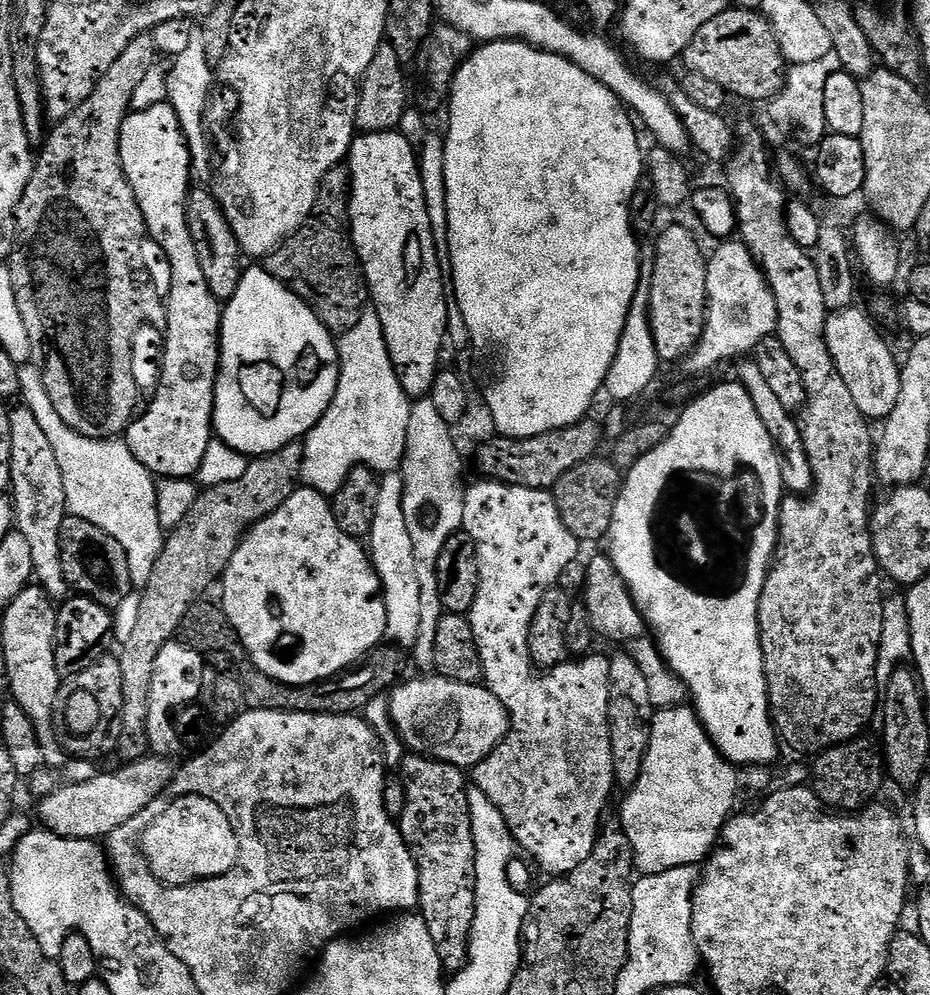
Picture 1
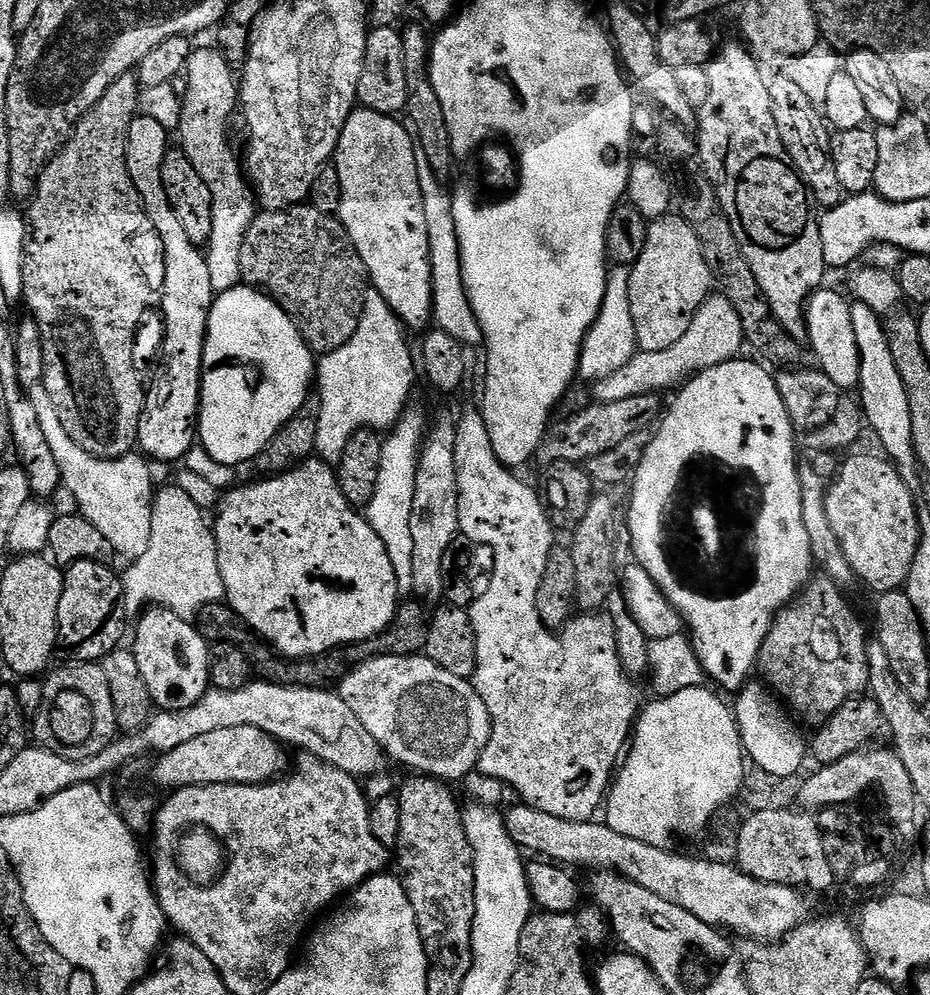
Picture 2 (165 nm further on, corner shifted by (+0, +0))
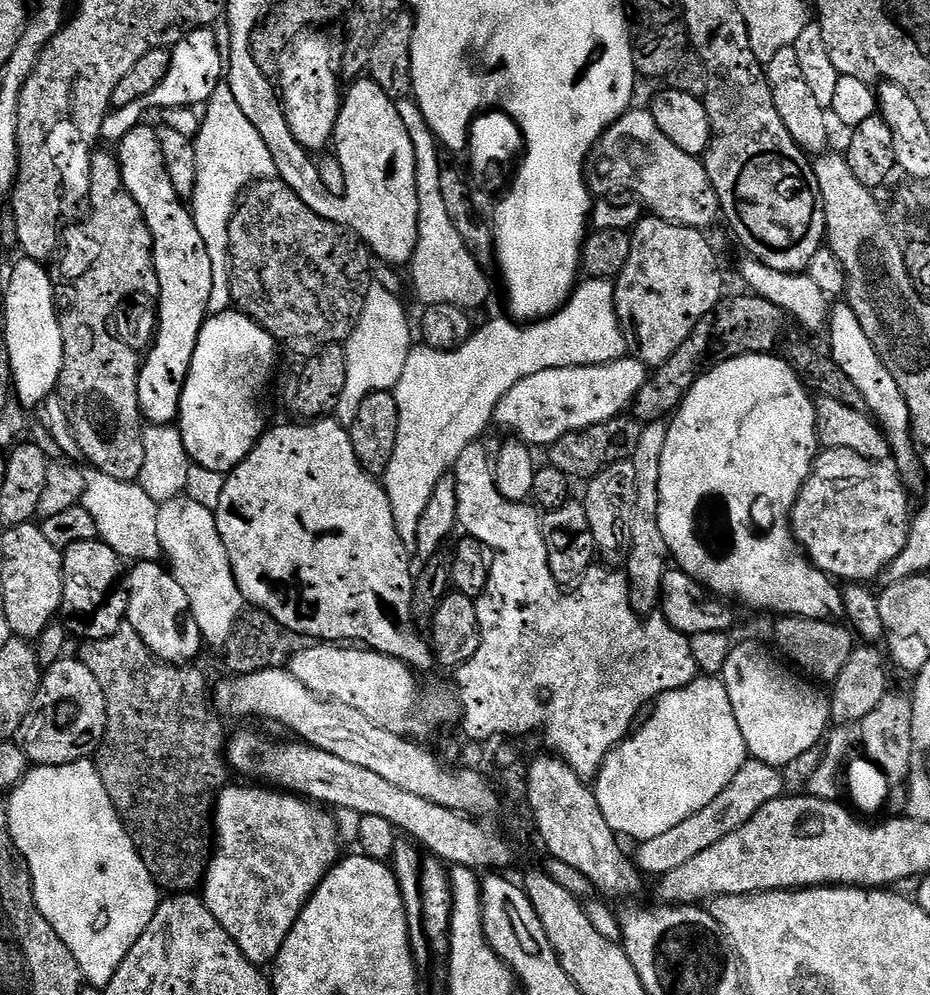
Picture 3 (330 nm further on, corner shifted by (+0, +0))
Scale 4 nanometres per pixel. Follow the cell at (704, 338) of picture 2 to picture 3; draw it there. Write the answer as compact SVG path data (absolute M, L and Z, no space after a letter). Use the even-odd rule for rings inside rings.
M631 354L609 364L538 370L538 374L530 374L518 386L506 390L496 407L494 424L529 446L550 446L567 432L586 430L625 415L649 375L649 365Z

